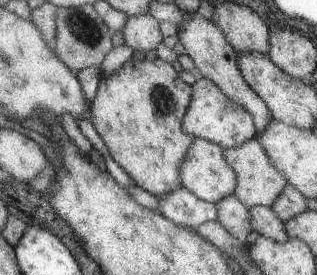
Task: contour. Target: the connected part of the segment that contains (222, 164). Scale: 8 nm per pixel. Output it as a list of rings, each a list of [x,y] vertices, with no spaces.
[[[197,138],[182,163],[182,185],[208,202],[235,194],[237,172],[226,158],[226,149],[205,138]]]

